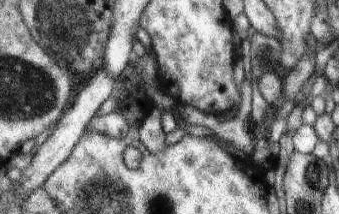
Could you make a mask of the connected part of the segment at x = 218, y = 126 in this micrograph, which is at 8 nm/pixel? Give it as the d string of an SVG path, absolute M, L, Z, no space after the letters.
M242 81L240 87L242 103L238 105L238 115L230 121L220 121L218 115L210 115L198 107L178 107L180 117L186 125L202 125L214 131L218 139L224 139L226 143L240 149L248 161L252 155L256 155L256 137L254 137L254 125L252 125L252 87L250 81Z

